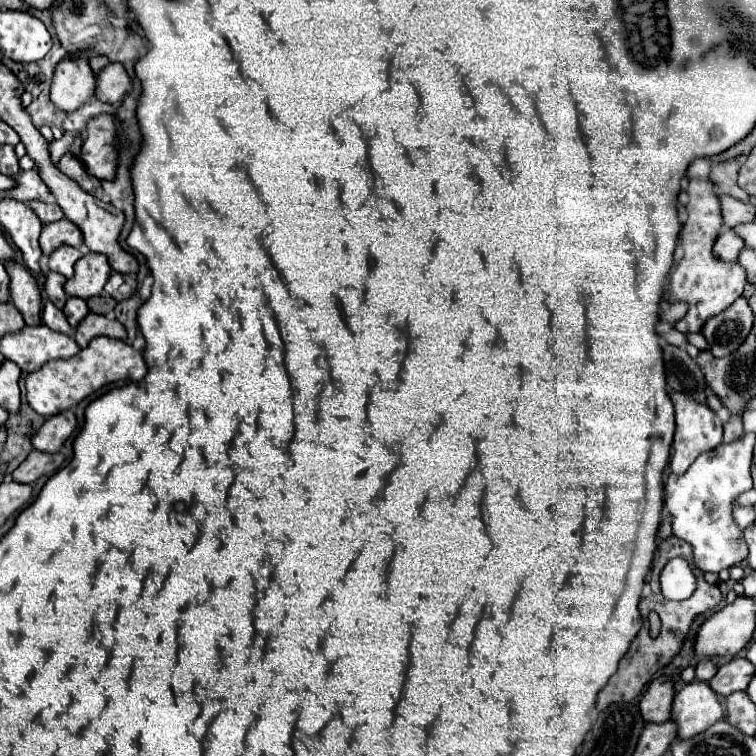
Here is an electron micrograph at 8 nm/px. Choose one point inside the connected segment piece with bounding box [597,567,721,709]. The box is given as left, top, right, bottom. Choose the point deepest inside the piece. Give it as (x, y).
(646, 656)

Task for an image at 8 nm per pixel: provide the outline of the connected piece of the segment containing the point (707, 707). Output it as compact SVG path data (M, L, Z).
M705 681L687 683L673 701L671 719L677 721L679 739L689 739L723 717L715 691Z

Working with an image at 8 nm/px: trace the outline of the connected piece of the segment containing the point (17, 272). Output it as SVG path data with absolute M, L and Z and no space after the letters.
M5 261L5 271L11 279L11 303L21 311L27 325L41 323L41 293L33 275L17 261Z

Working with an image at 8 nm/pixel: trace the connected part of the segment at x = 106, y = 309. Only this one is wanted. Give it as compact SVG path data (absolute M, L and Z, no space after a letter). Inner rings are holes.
M103 293L103 295L99 295L99 297L89 297L87 299L87 305L89 305L89 309L91 311L95 311L95 313L101 313L101 315L109 315L113 309L115 309L115 299L111 299L107 293Z

